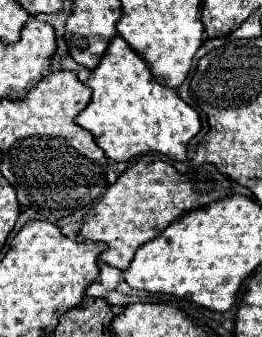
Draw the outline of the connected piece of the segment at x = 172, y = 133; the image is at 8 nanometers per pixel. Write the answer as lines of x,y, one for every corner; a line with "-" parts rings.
121,36
111,40
103,60
91,72
87,86
93,90
93,98
89,106
77,114
75,124
93,134
107,158
127,162
139,154
161,152
173,160
185,160
189,140
201,130
199,114
185,104
173,88
155,82
149,64
127,46

